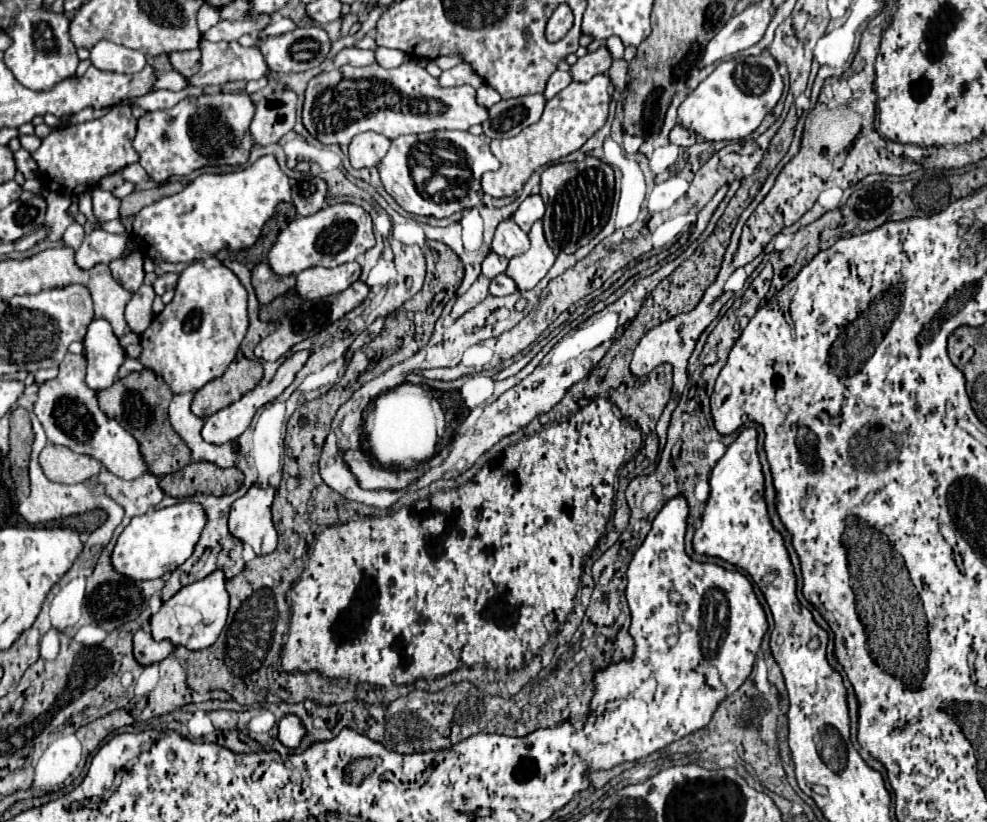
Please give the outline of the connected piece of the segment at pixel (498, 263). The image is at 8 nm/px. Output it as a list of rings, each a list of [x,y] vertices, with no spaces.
[[[490,252],[484,262],[482,262],[482,274],[488,278],[496,278],[498,274],[502,274],[508,266],[508,260],[504,256],[498,256],[496,252]]]

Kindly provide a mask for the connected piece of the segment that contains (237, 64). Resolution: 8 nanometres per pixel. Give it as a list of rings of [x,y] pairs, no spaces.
[[[206,42],[200,44],[202,50],[202,68],[198,74],[186,78],[188,86],[210,86],[210,84],[226,84],[232,80],[258,80],[268,76],[268,66],[258,52],[258,48],[242,48],[238,42]]]

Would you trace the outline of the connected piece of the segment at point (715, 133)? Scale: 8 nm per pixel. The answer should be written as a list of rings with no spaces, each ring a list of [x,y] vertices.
[[[766,50],[758,56],[736,56],[722,62],[694,92],[688,94],[678,108],[678,122],[682,128],[696,132],[704,140],[742,140],[752,134],[776,106],[782,88],[784,82],[778,72],[778,62]]]

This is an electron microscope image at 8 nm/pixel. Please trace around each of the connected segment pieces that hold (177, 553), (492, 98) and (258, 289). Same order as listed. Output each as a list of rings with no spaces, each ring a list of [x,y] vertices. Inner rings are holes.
[[[180,502],[138,516],[118,536],[118,542],[110,556],[112,568],[118,574],[128,576],[132,580],[162,578],[164,574],[182,566],[192,556],[204,524],[206,524],[206,514],[202,512],[202,506],[194,502]]]
[[[480,86],[478,90],[476,90],[476,102],[482,106],[482,108],[486,108],[486,110],[490,110],[496,102],[500,102],[500,96],[498,96],[498,92],[494,92],[490,86]]]
[[[260,262],[252,270],[252,286],[260,304],[268,304],[296,284],[296,276],[274,276],[268,262]]]

